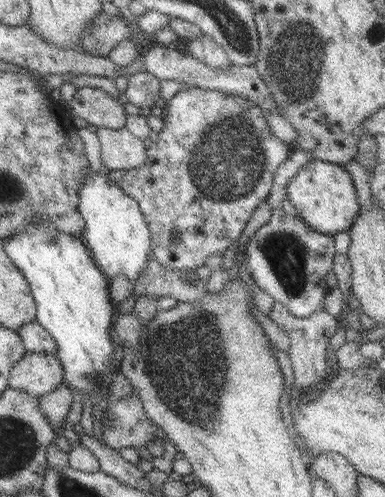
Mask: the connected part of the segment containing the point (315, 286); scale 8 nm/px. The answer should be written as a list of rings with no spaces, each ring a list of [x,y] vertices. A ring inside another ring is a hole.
[[[273,208],[270,220],[257,229],[253,237],[250,237],[245,253],[247,267],[253,281],[265,293],[271,295],[275,302],[286,305],[295,317],[309,317],[325,308],[325,295],[331,289],[327,286],[327,273],[333,269],[336,254],[333,234],[319,233],[302,218],[285,213],[283,208]]]

